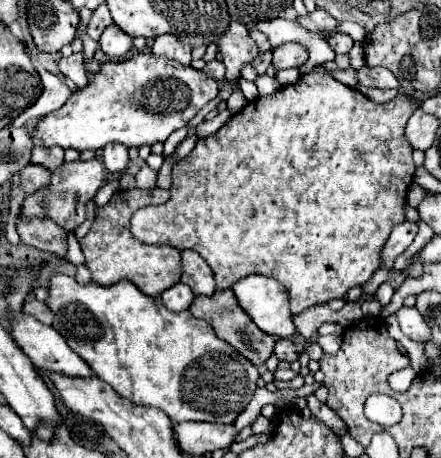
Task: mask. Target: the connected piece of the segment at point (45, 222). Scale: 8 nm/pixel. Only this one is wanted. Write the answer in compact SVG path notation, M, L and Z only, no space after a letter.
M22 209L16 215L16 231L18 231L22 243L48 251L48 253L54 253L58 257L62 257L66 253L66 249L68 249L66 235L68 233L64 229L54 225L54 221L50 221L50 219L40 219L40 217L26 219L20 213L22 213Z

